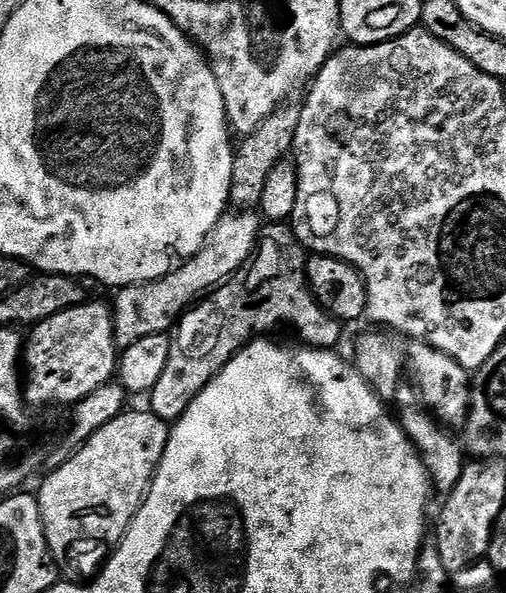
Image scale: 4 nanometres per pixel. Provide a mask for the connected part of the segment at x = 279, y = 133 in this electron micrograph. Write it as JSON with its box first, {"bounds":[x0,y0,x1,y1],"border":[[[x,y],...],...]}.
{"bounds":[230,101,301,209],"border":[[[289,101],[282,104],[258,129],[239,140],[234,151],[234,169],[230,185],[230,203],[236,209],[256,209],[262,201],[262,189],[266,186],[266,177],[270,177],[270,169],[274,165],[285,162],[286,156],[292,151],[292,142],[298,133],[301,104]]]}

